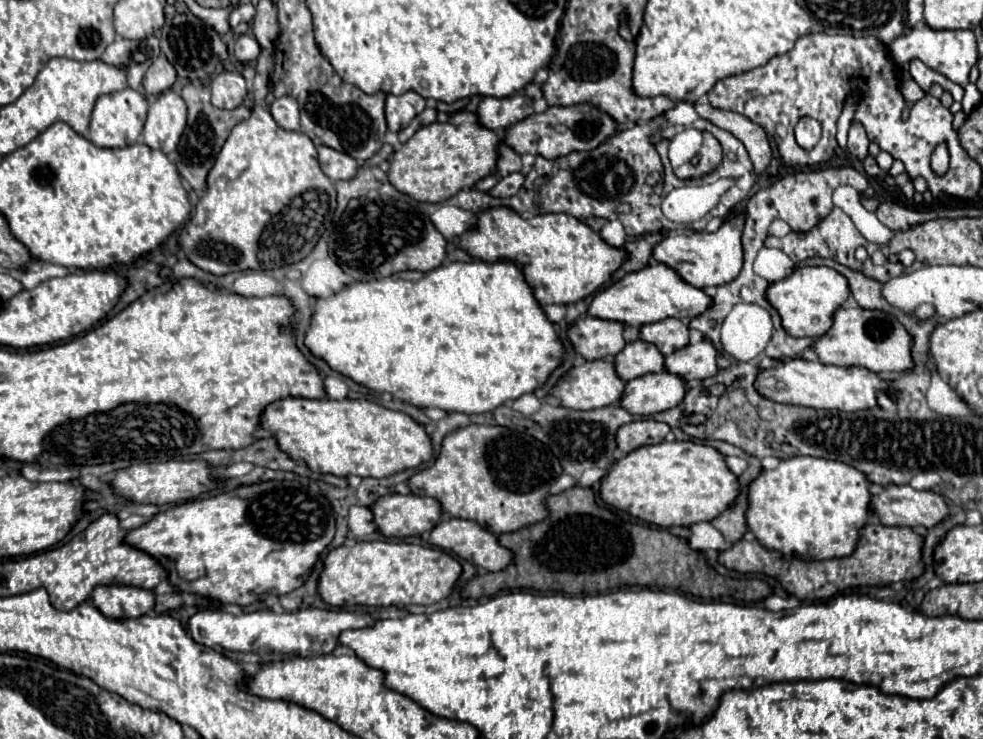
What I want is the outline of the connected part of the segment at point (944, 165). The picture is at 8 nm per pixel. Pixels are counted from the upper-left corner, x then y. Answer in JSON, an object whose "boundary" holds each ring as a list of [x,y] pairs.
{"boundary":[[[945,143],[939,144],[932,153],[931,167],[937,175],[944,175],[949,168],[948,149]]]}

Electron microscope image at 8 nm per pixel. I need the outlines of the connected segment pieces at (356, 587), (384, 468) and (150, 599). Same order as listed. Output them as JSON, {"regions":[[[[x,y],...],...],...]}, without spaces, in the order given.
{"regions":[[[[359,541],[351,547],[341,545],[329,551],[319,579],[319,593],[333,607],[435,605],[451,597],[461,573],[461,563],[443,549],[395,541]]],[[[279,399],[265,409],[261,427],[273,431],[279,447],[291,459],[303,459],[309,469],[339,477],[391,477],[433,457],[431,437],[421,423],[367,399]]],[[[97,585],[91,601],[103,615],[111,619],[139,617],[155,605],[155,593],[131,585]]]]}

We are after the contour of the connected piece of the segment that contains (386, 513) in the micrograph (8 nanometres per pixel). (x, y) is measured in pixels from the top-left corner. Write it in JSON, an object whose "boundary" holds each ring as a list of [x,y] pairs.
{"boundary":[[[385,495],[371,505],[379,531],[387,537],[413,537],[435,529],[443,507],[433,497]]]}

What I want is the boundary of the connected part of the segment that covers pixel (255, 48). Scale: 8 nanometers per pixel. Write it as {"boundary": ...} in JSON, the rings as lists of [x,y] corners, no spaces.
{"boundary":[[[245,33],[245,35],[239,35],[237,41],[235,41],[235,57],[243,63],[253,63],[257,57],[259,57],[259,43],[253,35]]]}

